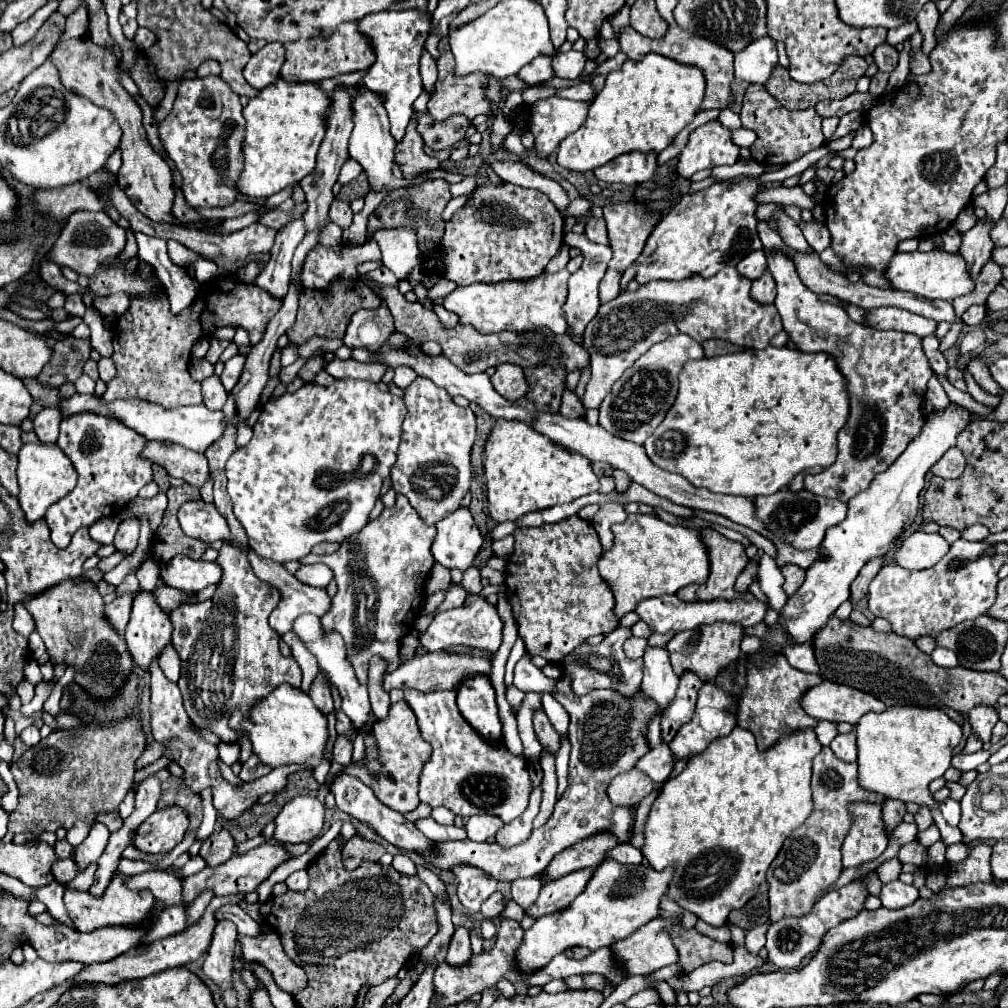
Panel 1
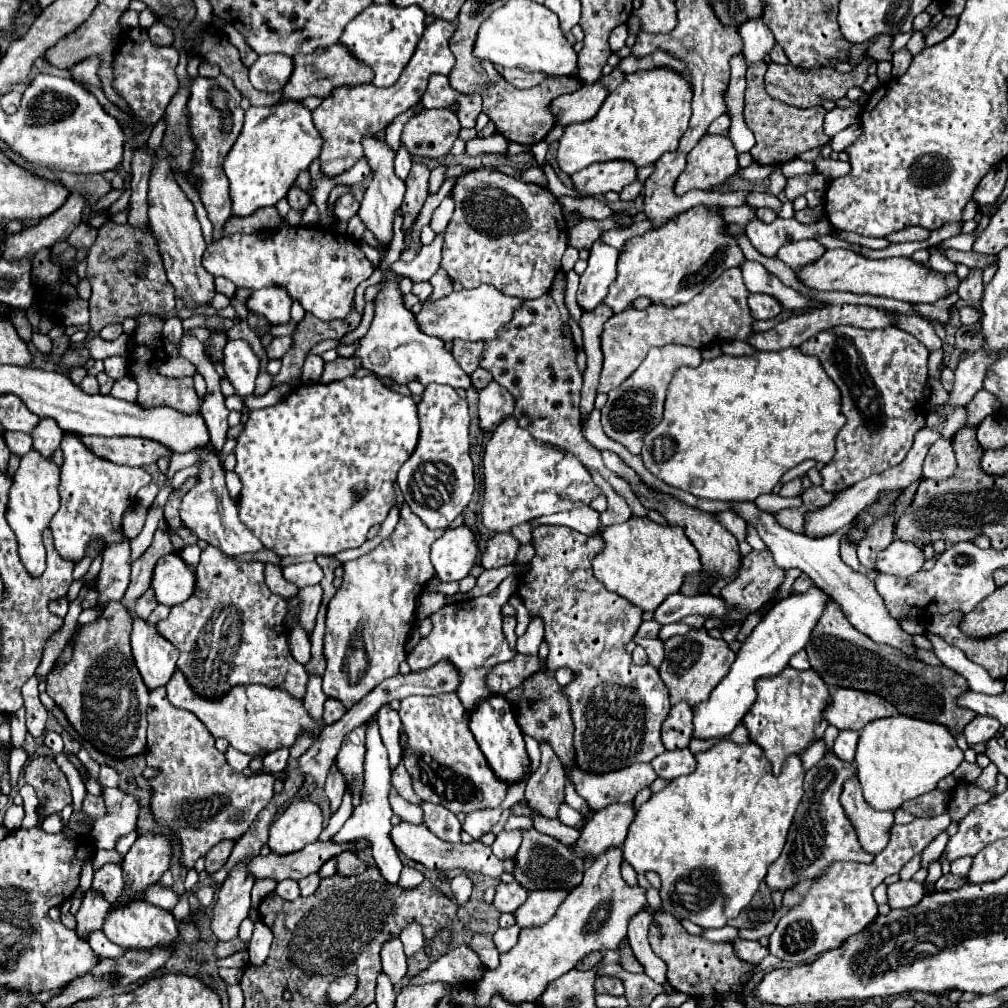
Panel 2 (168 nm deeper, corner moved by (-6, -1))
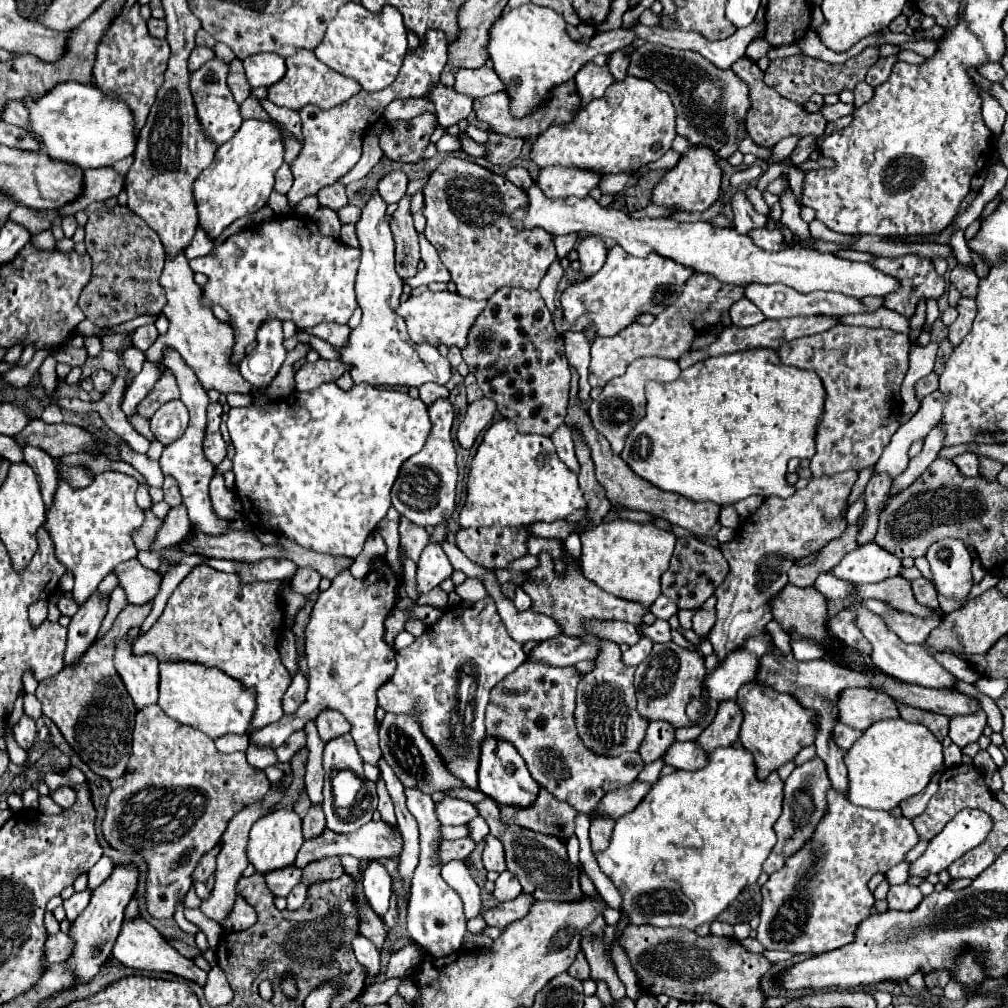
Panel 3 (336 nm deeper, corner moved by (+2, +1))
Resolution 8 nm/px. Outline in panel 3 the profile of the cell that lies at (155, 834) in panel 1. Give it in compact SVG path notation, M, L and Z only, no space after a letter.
M134 863L116 865L112 875L100 887L94 889L90 905L72 923L70 933L76 941L76 949L74 949L72 957L68 959L68 965L70 965L70 969L74 969L78 981L82 981L82 983L92 981L98 975L100 965L110 959L112 945L114 945L114 941L120 933L120 925L122 925L122 919L124 919L124 909L130 903L130 899L134 897L138 881L140 881L140 871Z

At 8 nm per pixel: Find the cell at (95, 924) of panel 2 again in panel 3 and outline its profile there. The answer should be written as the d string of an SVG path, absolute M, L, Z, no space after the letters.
M58 931L56 935L50 935L46 941L46 961L44 963L46 965L60 963L72 955L72 949L74 949L72 935Z

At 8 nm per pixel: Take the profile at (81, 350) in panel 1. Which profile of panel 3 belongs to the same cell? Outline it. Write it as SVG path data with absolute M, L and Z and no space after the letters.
M100 207L86 223L86 253L92 259L92 277L80 295L84 315L102 327L114 327L138 315L158 315L164 307L164 291L158 283L166 253L156 231L144 225L128 207Z

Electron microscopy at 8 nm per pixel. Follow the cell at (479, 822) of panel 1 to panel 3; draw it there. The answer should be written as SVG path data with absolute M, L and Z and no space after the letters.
M444 797L436 805L436 813L442 825L466 825L468 821L478 817L476 805L462 799L452 799L452 797Z

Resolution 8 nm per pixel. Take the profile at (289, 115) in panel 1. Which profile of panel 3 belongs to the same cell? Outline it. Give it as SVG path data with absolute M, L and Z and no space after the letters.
M244 121L232 139L216 149L214 161L200 173L194 185L200 227L218 237L236 219L260 211L274 191L276 169L284 163L284 139L274 121Z

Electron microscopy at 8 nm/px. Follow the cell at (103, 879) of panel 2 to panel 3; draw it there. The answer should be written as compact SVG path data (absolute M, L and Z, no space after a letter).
M86 887L84 891L78 891L74 893L70 899L64 901L64 909L66 909L66 919L72 923L76 921L76 917L88 907L90 903L90 897L92 897L92 891Z

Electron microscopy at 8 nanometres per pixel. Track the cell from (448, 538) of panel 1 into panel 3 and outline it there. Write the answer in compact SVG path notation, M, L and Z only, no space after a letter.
M430 543L418 561L418 591L420 593L428 593L430 589L438 587L442 581L450 579L454 573L454 567L450 563L450 559L446 557L442 545Z

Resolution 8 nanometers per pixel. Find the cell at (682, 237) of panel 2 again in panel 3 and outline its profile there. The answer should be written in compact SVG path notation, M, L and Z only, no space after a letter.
M614 245L608 249L604 267L594 277L570 285L562 293L560 305L570 331L584 331L590 323L594 323L598 335L614 337L636 321L640 313L662 313L680 297L684 283L692 275L692 269L684 269L684 265L676 265L676 261L668 261L668 257L660 257L658 253L648 253L646 259L636 259L624 253L620 245Z

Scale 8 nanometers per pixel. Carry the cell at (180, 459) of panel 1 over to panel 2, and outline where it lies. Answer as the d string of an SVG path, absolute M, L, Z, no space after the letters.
M80 435L84 445L98 457L108 459L118 465L128 467L146 467L156 463L160 455L170 457L170 451L164 451L160 443L152 443L150 439L136 437L100 437L100 435Z

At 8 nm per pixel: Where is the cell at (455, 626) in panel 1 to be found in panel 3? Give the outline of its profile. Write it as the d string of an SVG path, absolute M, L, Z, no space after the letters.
M492 597L480 599L468 607L448 607L442 617L434 625L430 625L420 637L416 637L410 647L396 651L396 671L390 681L378 689L378 705L390 713L408 713L416 709L422 731L436 745L448 769L456 777L460 777L470 789L476 789L480 741L484 737L484 713L488 707L490 691L500 679L518 669L524 661L526 653L522 651L522 645L506 633L506 627L496 611L496 603Z

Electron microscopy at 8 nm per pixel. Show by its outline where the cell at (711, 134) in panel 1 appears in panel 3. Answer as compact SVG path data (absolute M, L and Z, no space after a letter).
M692 145L654 187L652 201L664 207L678 207L680 211L706 211L720 197L720 179L722 169L716 153L712 153L706 145Z

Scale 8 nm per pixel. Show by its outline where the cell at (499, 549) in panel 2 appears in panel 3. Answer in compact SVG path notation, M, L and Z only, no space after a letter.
M470 527L458 531L456 545L474 563L486 569L504 569L510 565L510 561L528 553L526 539L526 529Z

